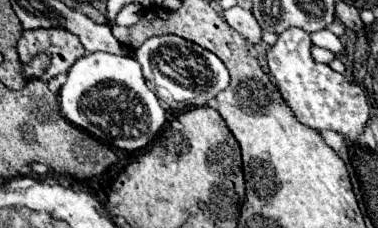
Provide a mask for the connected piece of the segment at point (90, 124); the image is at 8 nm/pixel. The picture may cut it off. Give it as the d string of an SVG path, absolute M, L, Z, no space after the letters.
M93 52L79 58L67 72L67 80L59 90L59 106L61 114L75 126L87 130L99 142L111 148L121 150L141 150L149 144L149 140L163 128L165 124L165 110L157 96L147 88L141 66L131 56L115 56L109 52Z

